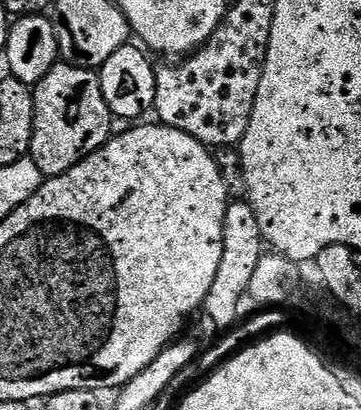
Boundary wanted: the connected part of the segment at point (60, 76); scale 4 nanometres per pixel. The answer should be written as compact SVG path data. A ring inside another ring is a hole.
M58 62L52 70L33 88L35 102L35 122L33 123L33 146L31 157L45 178L62 176L81 160L105 147L105 143L114 135L115 117L103 98L101 77L94 69L80 68L74 64Z

